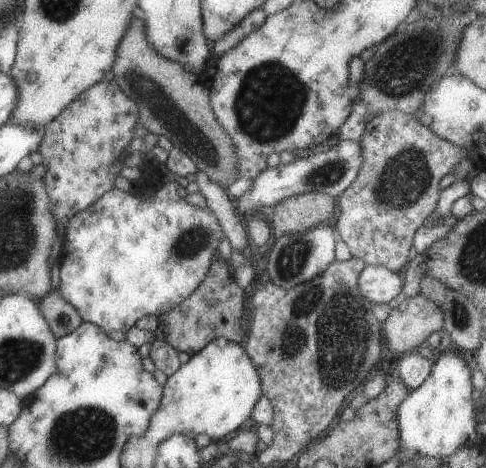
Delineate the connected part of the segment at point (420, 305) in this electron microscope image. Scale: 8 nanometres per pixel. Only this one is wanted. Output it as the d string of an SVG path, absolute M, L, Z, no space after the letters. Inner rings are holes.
M418 293L390 310L381 323L381 337L388 351L400 355L418 349L432 332L440 332L442 327L441 309Z

